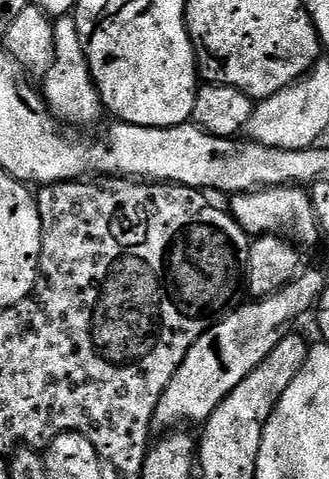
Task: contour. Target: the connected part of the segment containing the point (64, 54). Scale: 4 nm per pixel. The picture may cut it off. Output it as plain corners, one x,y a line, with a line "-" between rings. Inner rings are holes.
64,16
54,19
55,55
53,68
49,68
46,78
41,82
41,93
47,103
47,109
60,123
76,122
79,126
87,126
99,118
101,103
99,89
91,79
91,69
81,44
81,36
77,32
74,17

